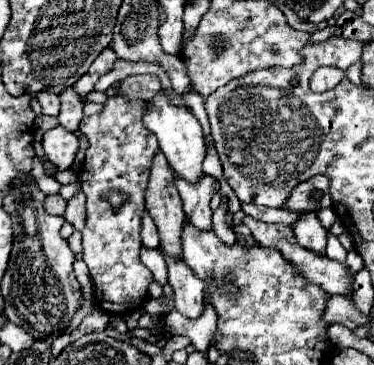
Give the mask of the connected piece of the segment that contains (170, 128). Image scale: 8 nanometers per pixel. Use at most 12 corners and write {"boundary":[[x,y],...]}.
{"boundary":[[163,91],[143,117],[169,167],[187,183],[205,177],[205,133]]}

